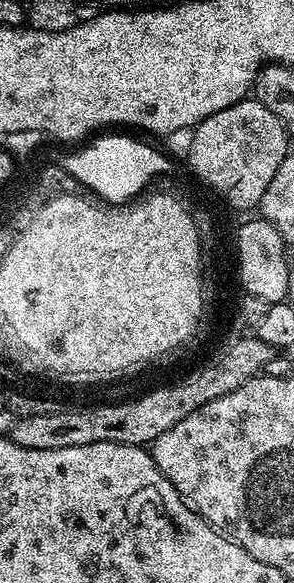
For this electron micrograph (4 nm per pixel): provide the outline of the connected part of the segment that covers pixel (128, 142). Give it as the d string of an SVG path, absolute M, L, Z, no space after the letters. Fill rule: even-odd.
M130 136L95 137L74 152L66 153L58 164L106 202L129 197L134 199L157 178L167 175L171 159L161 150Z

